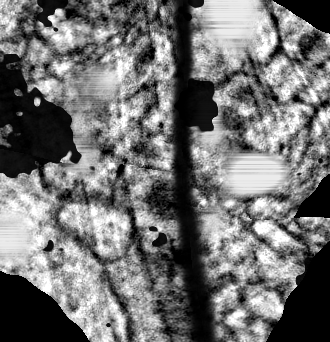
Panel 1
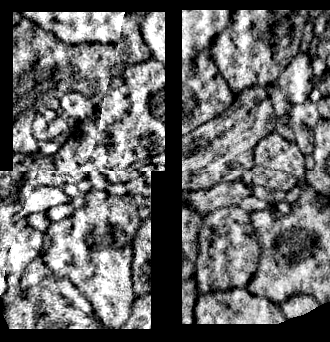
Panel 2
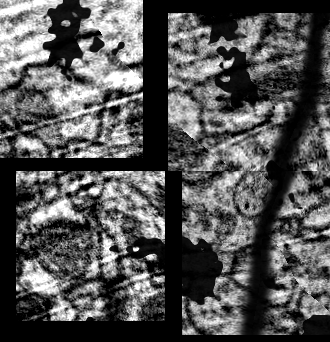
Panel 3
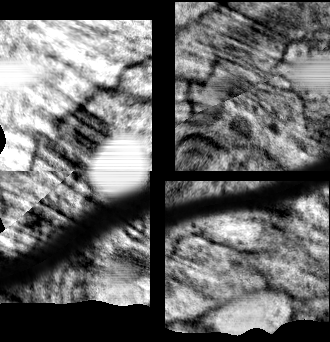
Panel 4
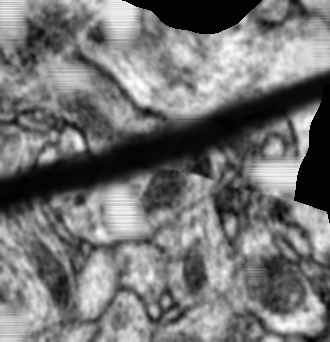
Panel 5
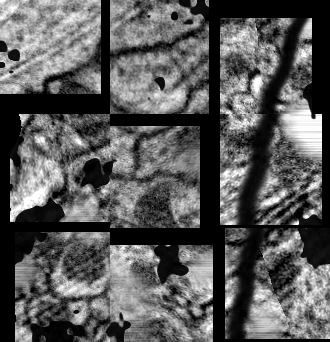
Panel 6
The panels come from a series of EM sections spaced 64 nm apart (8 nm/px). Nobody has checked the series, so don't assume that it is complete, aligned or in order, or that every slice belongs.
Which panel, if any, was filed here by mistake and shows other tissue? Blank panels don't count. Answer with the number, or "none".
none

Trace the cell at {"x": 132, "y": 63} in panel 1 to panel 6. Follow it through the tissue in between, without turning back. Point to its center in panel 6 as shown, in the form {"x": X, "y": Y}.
{"x": 130, "y": 262}

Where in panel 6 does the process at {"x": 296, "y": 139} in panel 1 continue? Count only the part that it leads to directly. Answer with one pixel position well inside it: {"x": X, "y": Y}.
{"x": 297, "y": 284}

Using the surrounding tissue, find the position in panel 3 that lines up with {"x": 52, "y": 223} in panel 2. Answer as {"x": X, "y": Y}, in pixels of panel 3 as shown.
{"x": 329, "y": 238}

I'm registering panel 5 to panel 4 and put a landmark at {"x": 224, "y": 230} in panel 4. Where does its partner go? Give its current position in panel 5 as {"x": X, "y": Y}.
{"x": 98, "y": 289}

